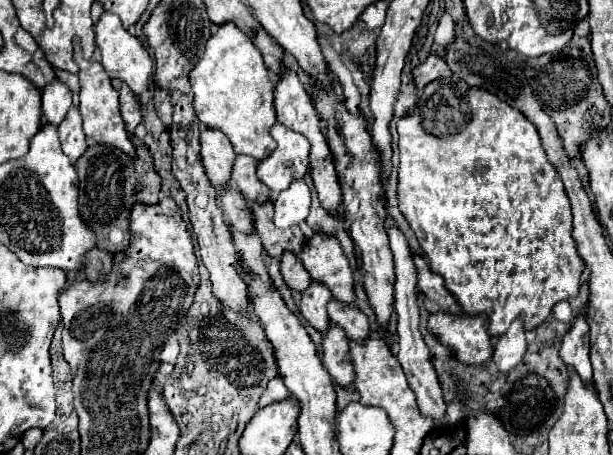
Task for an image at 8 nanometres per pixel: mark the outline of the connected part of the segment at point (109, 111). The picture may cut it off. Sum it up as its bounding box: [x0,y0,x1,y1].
[74,36,134,156]

